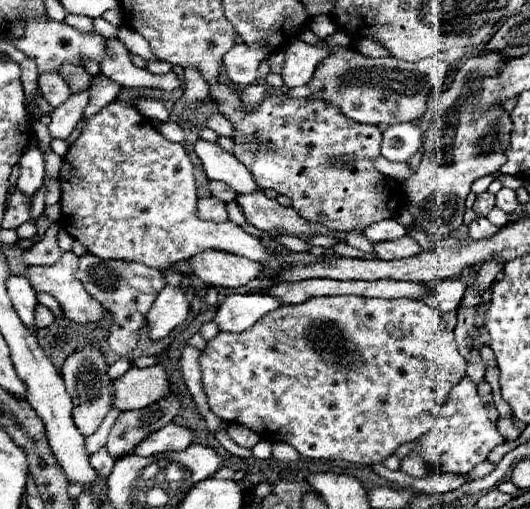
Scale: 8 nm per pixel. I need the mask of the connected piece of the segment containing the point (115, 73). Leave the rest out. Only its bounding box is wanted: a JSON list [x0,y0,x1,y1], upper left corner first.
[100,40,182,90]

